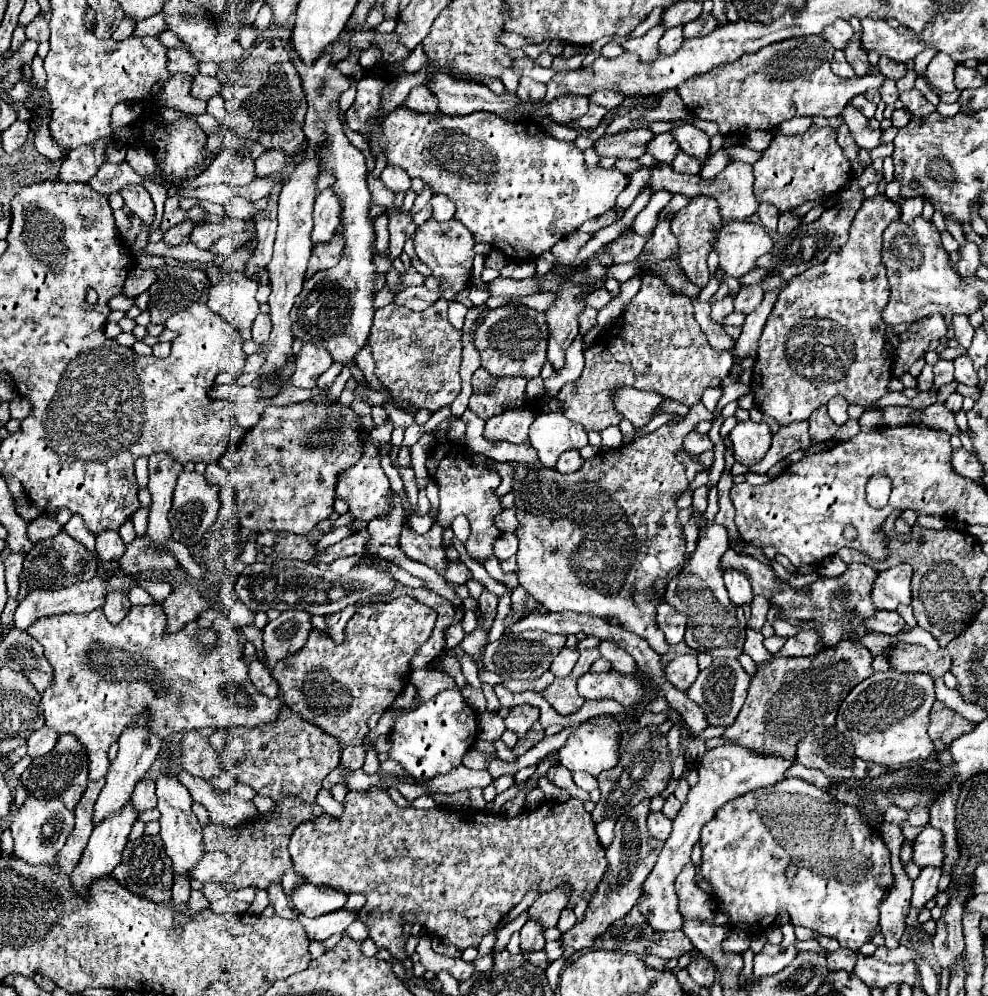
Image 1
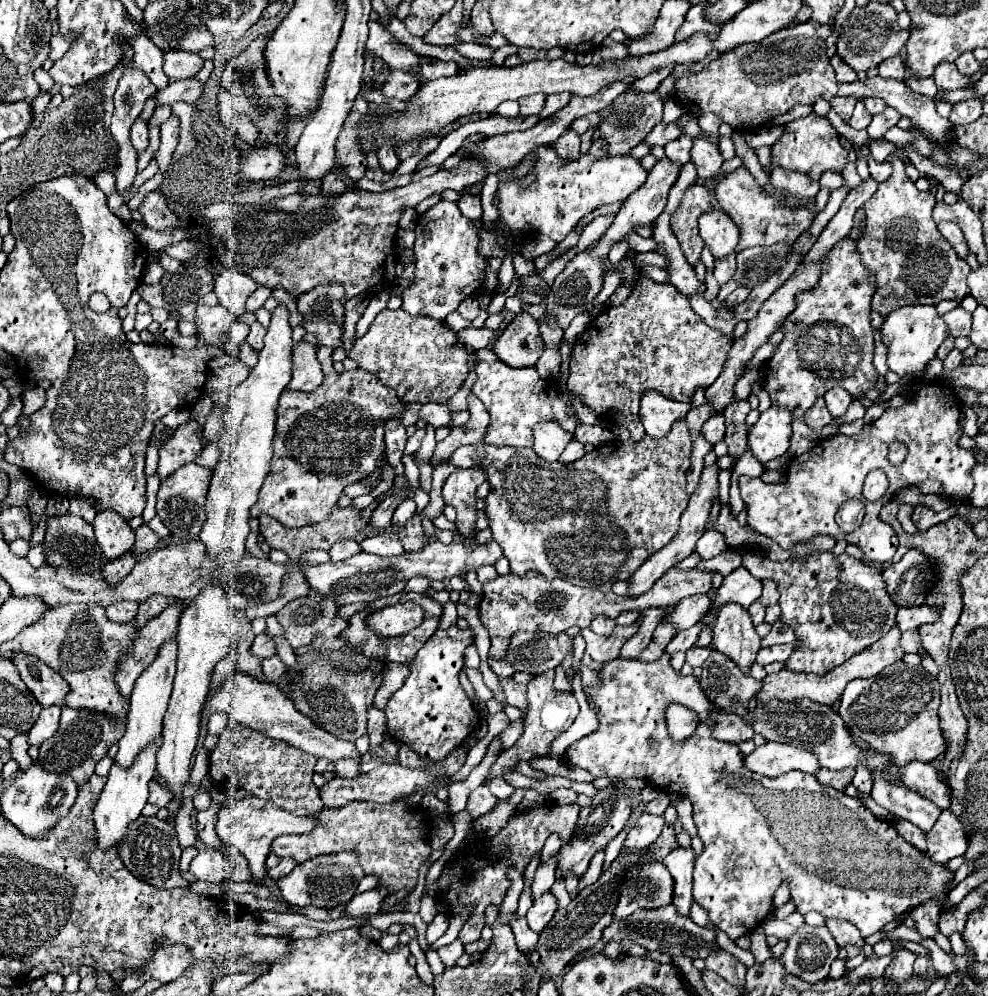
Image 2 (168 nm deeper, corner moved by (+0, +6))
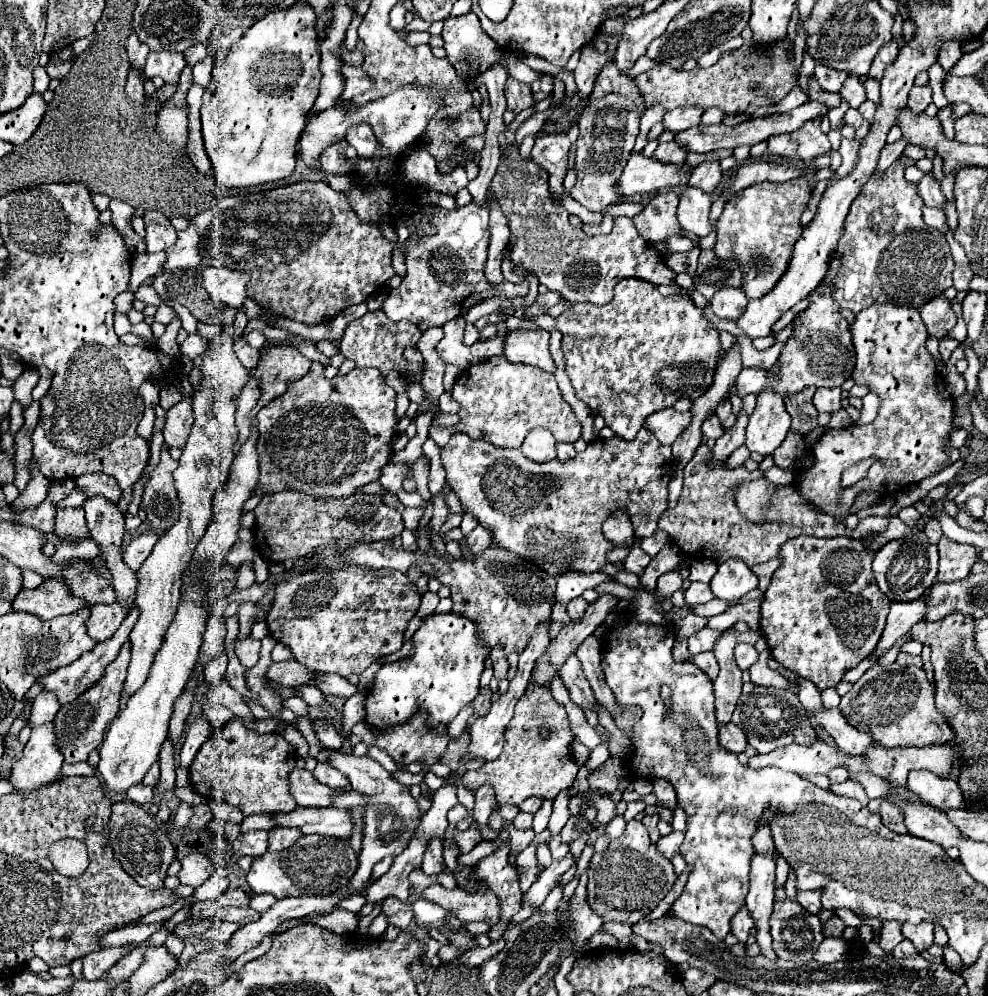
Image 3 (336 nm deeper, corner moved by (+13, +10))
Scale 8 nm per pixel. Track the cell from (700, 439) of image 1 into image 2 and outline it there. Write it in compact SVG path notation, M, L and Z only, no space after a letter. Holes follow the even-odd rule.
M721 414L711 416L711 418L703 424L701 434L703 434L711 444L717 444L719 440L723 440L723 436L725 436L725 420L723 420L723 416L721 416Z

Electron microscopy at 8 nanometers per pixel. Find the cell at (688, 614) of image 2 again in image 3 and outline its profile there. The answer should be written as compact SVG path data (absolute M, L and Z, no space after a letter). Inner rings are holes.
M692 582L690 588L684 592L684 600L690 604L690 606L698 606L698 604L706 604L708 600L712 600L712 592L710 592L710 586L708 584L702 584L702 582Z

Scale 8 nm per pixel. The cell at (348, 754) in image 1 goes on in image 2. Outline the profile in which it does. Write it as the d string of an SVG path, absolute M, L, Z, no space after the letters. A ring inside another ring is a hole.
M339 760L333 770L335 770L335 776L347 778L347 780L353 780L353 778L357 778L361 774L359 764L353 764L353 760Z

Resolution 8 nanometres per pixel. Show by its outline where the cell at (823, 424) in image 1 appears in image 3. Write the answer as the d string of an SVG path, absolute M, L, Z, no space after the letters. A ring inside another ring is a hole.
M810 386L810 388L804 388L802 392L794 394L794 396L788 396L788 400L784 398L786 410L792 418L790 430L800 434L800 436L806 436L808 432L812 432L818 426L818 410L812 404L814 392L816 392L816 388Z

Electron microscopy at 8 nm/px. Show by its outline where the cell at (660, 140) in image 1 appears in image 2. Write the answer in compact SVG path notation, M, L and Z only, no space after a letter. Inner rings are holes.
M681 134L677 140L673 140L665 146L665 156L687 164L687 162L691 162L691 146L693 146L693 138L687 134Z

